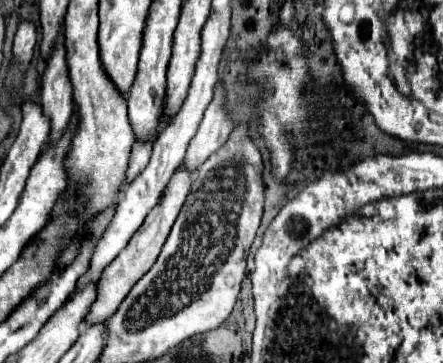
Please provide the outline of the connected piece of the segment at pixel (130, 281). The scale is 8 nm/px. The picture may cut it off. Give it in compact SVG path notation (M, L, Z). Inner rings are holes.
M180 166L180 170L176 170L176 174L172 176L172 182L168 182L156 208L148 214L148 218L140 226L140 230L132 236L128 246L116 256L112 266L108 266L108 270L104 270L104 274L100 276L100 282L96 288L96 300L92 302L92 306L84 318L86 326L106 322L116 312L116 306L120 306L120 302L126 298L128 290L132 290L136 280L140 280L144 276L144 270L148 270L148 266L152 266L152 262L156 262L156 254L160 254L160 246L164 246L164 238L168 238L168 230L172 228L176 216L180 214L180 208L188 196L188 190L190 190L190 174L188 174L188 170L184 170L184 166Z

